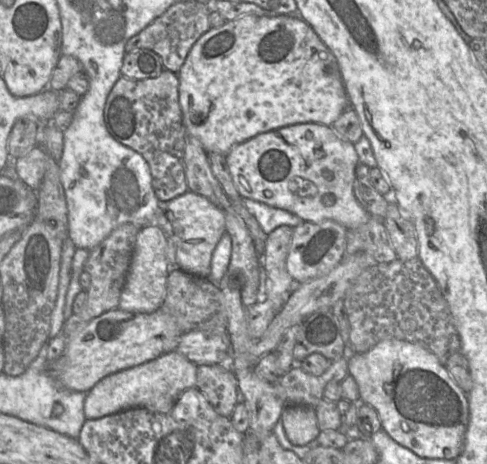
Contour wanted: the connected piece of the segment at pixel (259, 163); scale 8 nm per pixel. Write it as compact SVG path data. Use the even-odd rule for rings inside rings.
M310 122L263 132L234 146L225 155L225 160L242 198L286 210L306 222L332 220L347 230L359 227L371 218L358 189L355 171L360 162L354 144L340 137L332 126Z

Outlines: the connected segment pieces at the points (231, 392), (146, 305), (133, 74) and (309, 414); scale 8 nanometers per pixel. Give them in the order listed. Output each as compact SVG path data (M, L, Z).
M227 364L197 365L196 388L224 417L231 417L236 404L243 400L236 376Z
M147 225L139 231L130 269L123 287L118 308L129 312L152 313L162 308L166 299L168 275L171 265L167 259L165 232L157 225Z
M138 49L125 54L121 76L128 79L143 80L158 77L163 69L159 55L149 49Z
M286 405L281 421L289 441L297 446L309 444L320 433L315 409L309 405Z

